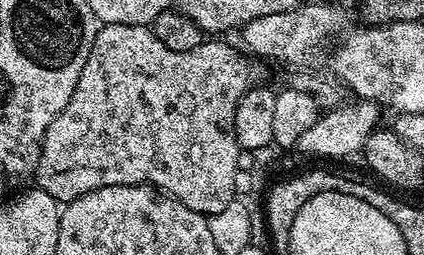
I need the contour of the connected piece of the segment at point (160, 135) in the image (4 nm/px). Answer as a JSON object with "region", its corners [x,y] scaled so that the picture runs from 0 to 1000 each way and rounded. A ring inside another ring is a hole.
{"region":[[[238,94],[231,106],[224,165],[215,180],[215,212],[205,227],[205,259],[196,259],[196,290],[186,298],[186,337],[177,337],[177,369],[167,369],[167,400],[158,400],[158,416],[130,463],[130,478],[120,478],[120,494],[111,494],[111,525],[97,561],[97,600],[83,690],[90,710],[106,706],[101,737],[111,761],[137,792],[160,792],[215,745],[233,745],[243,729],[349,722],[488,851],[517,839],[517,824],[535,824],[535,808],[545,808],[554,792],[557,769],[550,765],[559,753],[559,702],[564,702],[559,639],[571,588],[554,541],[554,416],[564,416],[564,384],[573,384],[573,369],[583,369],[587,345],[618,325],[616,267],[608,255],[613,247],[592,243],[590,224],[578,212],[566,235],[559,235],[571,208],[564,200],[550,220],[561,192],[552,188],[540,204],[547,180],[547,169],[533,165],[528,153],[493,149],[469,180],[460,180],[460,196],[425,204],[384,180],[384,165],[375,165],[358,106],[337,94]]]}

